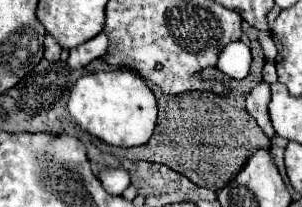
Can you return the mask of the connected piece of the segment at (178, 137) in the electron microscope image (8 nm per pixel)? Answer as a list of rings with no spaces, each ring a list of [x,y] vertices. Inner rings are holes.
[[[243,21],[243,33],[249,37],[249,45],[253,51],[253,63],[251,71],[245,79],[235,81],[227,79],[217,67],[205,68],[201,73],[204,80],[217,80],[227,83],[231,91],[225,97],[217,97],[213,93],[183,93],[183,95],[165,95],[157,85],[153,85],[153,93],[157,97],[159,105],[159,117],[157,127],[151,139],[141,147],[111,147],[99,141],[97,137],[91,137],[93,145],[97,145],[101,151],[107,151],[121,159],[131,161],[151,161],[167,165],[169,169],[185,175],[189,181],[193,181],[199,187],[221,191],[231,177],[239,171],[241,165],[245,165],[247,157],[255,149],[269,149],[271,141],[265,137],[257,121],[247,113],[245,109],[245,97],[249,91],[261,81],[261,69],[265,65],[265,57],[259,45],[259,31],[251,27],[247,21]]]

